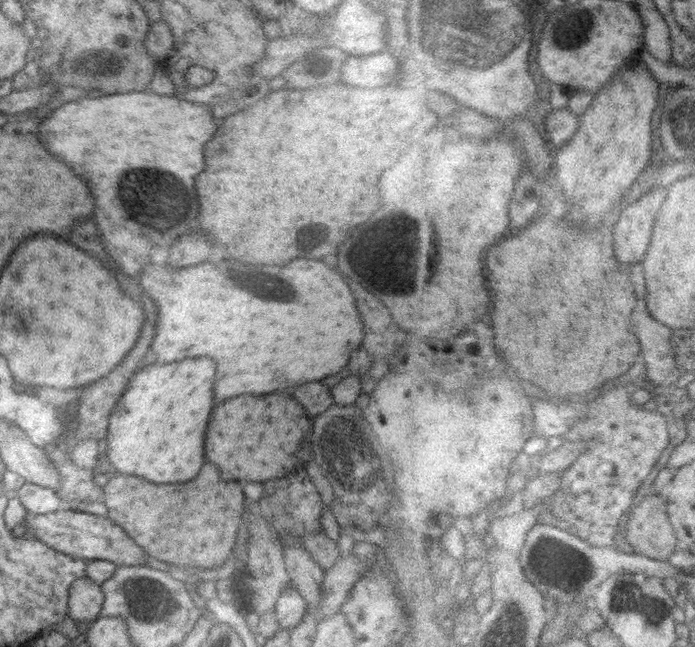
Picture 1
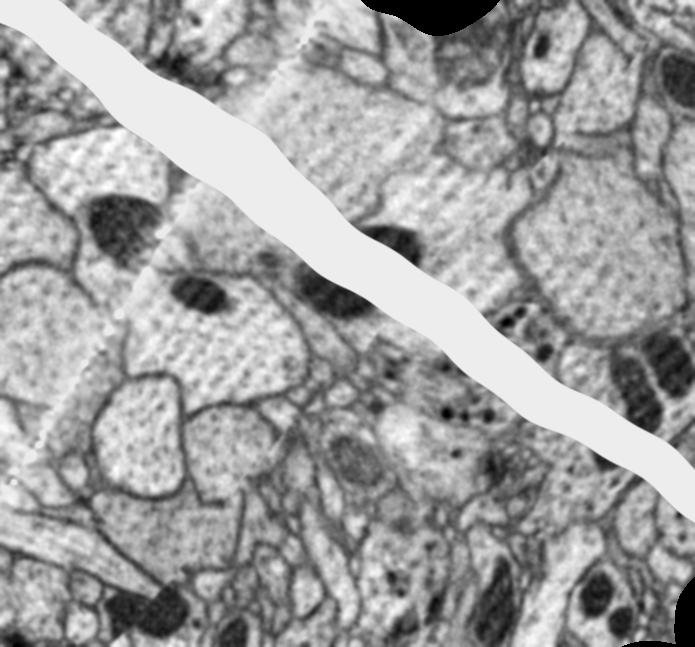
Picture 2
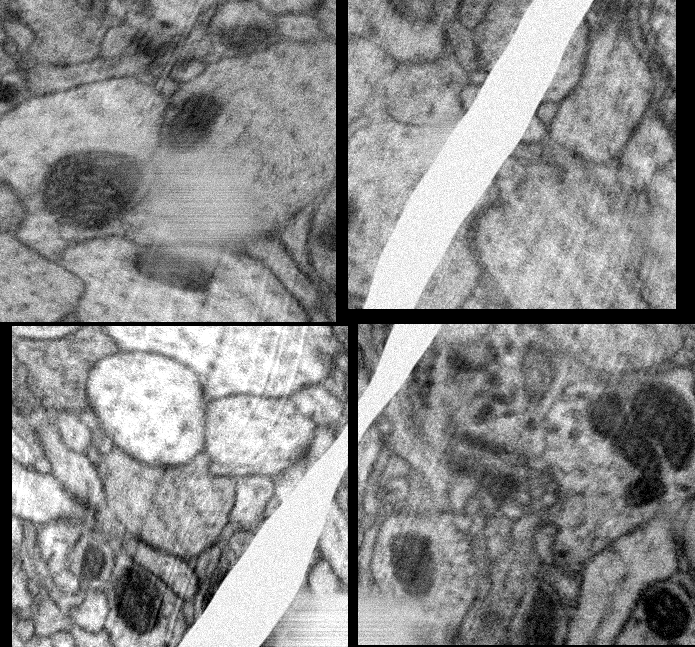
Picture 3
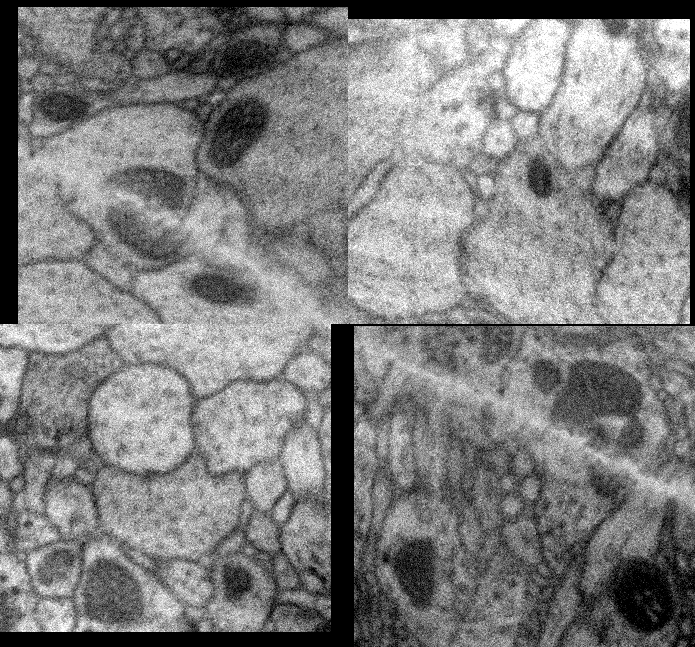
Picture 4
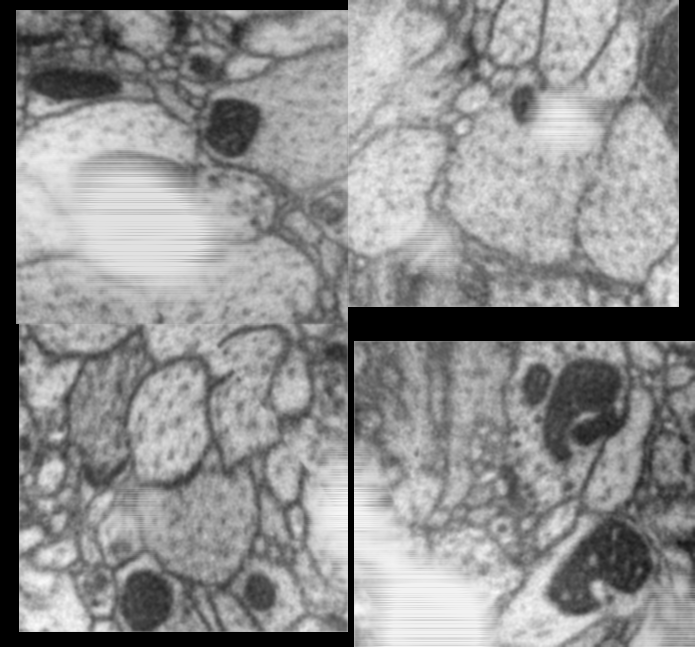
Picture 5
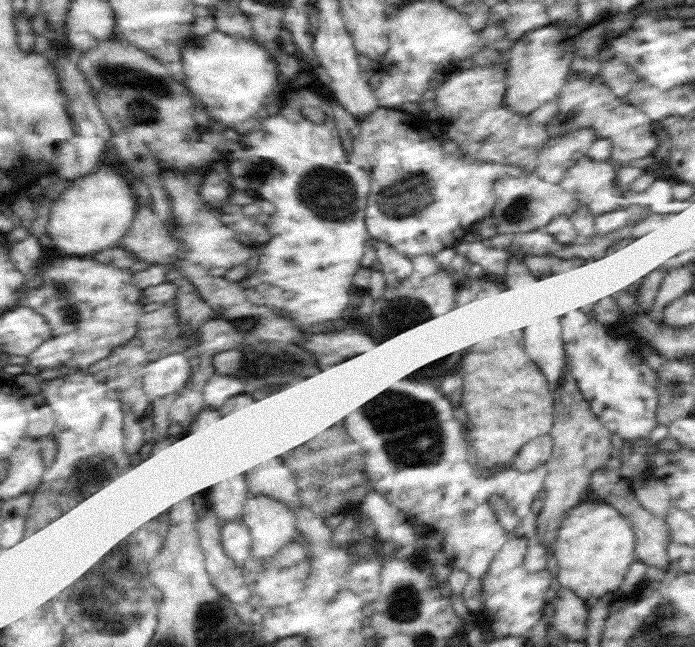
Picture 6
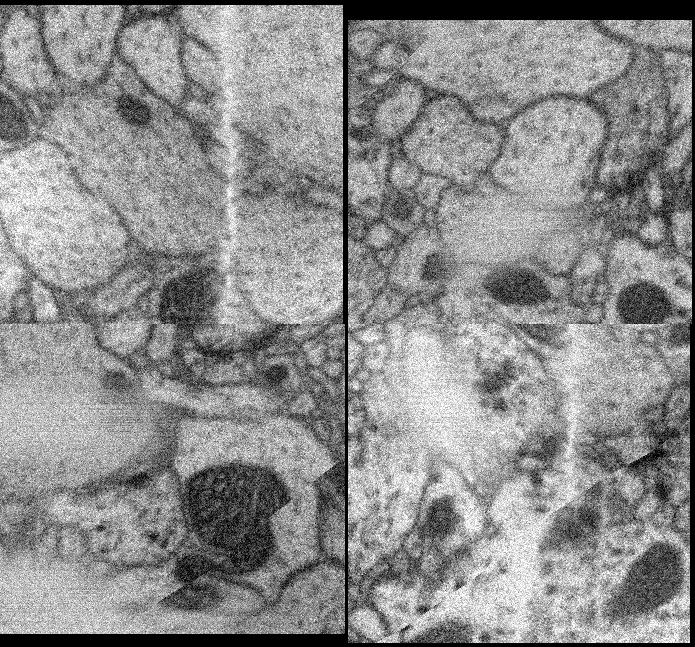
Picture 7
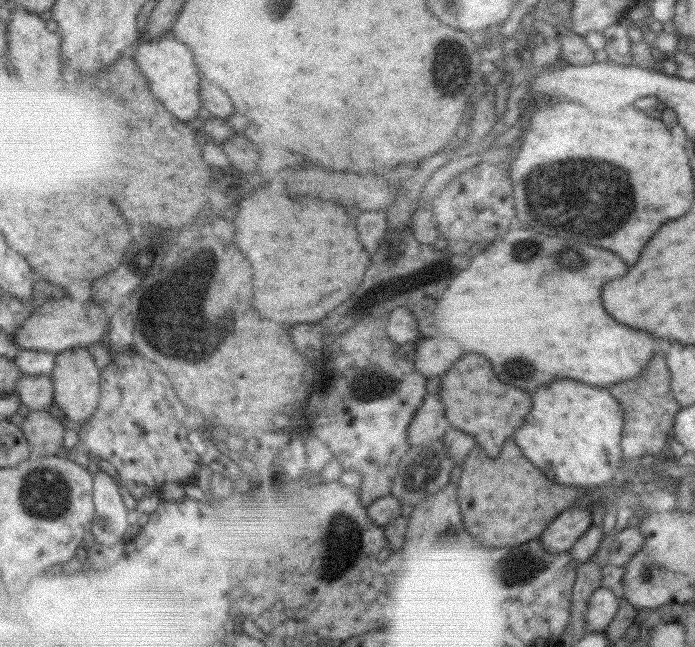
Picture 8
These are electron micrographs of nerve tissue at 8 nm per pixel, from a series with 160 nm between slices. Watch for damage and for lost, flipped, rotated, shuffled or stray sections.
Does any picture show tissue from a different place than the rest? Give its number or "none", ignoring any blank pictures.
6

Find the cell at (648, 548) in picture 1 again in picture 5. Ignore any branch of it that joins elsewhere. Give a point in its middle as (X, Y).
(669, 454)

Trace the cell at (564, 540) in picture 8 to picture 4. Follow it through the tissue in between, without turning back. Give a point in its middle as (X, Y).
(67, 505)

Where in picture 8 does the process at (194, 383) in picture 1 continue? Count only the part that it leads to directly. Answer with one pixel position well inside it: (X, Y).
(574, 433)

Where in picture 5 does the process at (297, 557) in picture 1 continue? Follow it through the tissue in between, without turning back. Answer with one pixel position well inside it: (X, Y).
(282, 473)

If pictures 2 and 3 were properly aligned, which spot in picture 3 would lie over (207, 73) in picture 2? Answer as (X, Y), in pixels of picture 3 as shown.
(184, 64)

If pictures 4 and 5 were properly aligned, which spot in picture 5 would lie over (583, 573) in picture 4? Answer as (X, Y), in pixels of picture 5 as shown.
(563, 544)

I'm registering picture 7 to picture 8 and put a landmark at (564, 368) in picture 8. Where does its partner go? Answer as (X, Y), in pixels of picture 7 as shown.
(554, 87)

